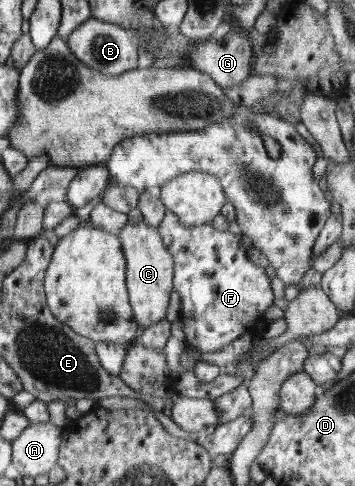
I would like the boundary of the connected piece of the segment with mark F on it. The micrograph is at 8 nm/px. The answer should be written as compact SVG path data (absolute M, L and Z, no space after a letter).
M168 210L165 211L165 217L162 219L162 223L160 223L159 228L157 228L157 232L160 234L162 238L163 244L168 249L168 252L172 255L173 258L173 287L176 292L180 295L181 307L180 307L180 316L179 318L183 322L183 331L185 334L186 345L188 347L192 347L198 349L199 351L206 352L216 352L224 348L224 346L230 345L234 340L241 339L244 334L249 335L249 339L254 341L263 337L263 327L267 324L269 320L265 320L264 314L266 314L266 310L274 304L274 292L272 291L272 286L270 285L270 278L266 273L266 269L260 266L256 266L254 262L248 257L246 254L247 248L243 246L243 242L241 241L241 235L234 235L232 232L218 232L212 226L212 224L206 223L206 228L202 227L202 236L198 238L198 240L204 240L204 244L188 244L188 242L192 242L194 238L192 238L192 227L188 227L180 223L180 220L174 212L170 212Z

